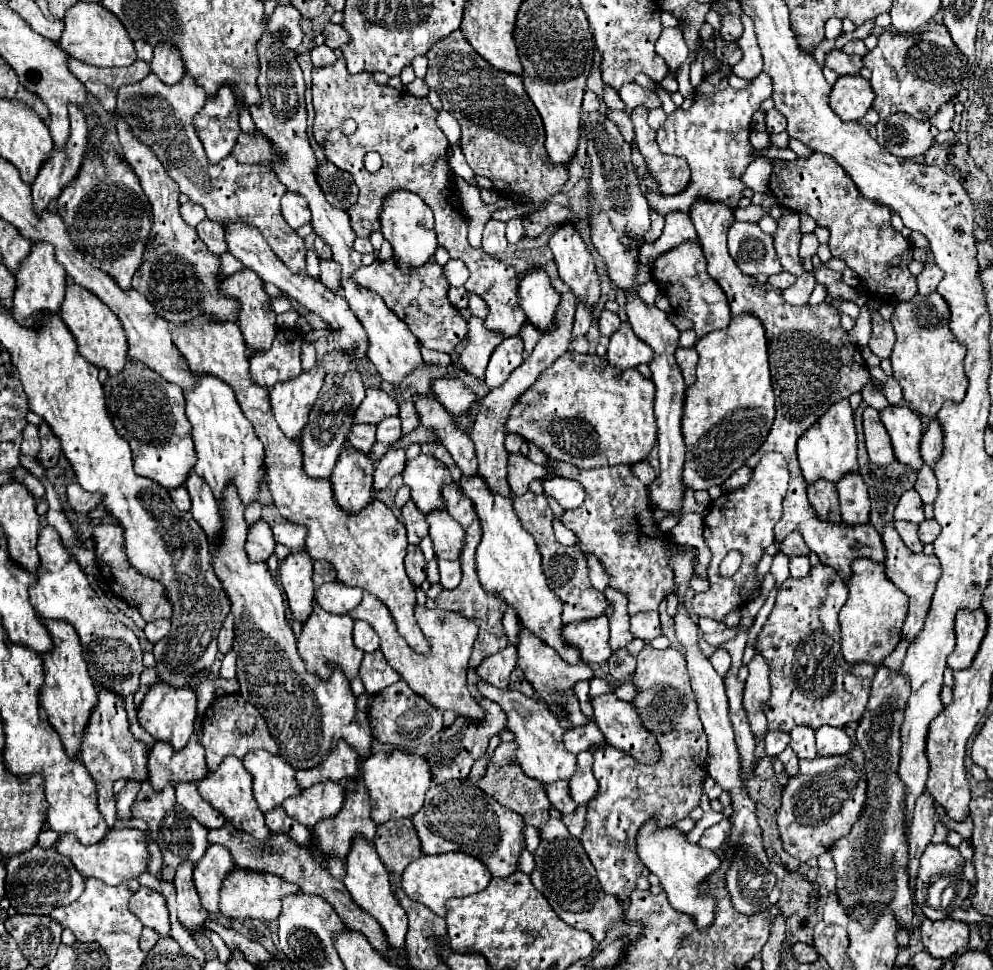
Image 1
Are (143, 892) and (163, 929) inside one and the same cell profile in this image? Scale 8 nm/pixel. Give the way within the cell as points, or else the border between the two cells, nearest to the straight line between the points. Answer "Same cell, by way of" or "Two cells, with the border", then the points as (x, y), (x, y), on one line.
Same cell, by way of (146, 899)

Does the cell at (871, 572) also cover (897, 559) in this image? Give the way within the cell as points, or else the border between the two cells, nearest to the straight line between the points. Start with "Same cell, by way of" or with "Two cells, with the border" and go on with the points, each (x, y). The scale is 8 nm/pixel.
Two cells, with the border (884, 563), (886, 577), (898, 589), (901, 589), (909, 599), (907, 617), (901, 630), (902, 638)

